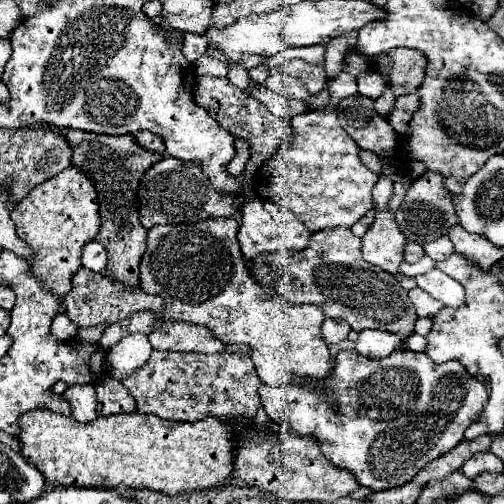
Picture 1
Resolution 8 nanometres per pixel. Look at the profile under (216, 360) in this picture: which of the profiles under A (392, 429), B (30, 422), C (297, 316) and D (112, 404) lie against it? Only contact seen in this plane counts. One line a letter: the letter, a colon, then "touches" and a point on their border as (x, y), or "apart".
A: touches (259, 394)
B: touches (185, 420)
C: touches (255, 368)
D: touches (130, 394)

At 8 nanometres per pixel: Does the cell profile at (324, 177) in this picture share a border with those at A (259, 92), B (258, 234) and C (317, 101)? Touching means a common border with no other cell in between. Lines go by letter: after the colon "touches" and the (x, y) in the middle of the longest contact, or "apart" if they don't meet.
A: touches (298, 115)
B: touches (290, 210)
C: touches (328, 100)

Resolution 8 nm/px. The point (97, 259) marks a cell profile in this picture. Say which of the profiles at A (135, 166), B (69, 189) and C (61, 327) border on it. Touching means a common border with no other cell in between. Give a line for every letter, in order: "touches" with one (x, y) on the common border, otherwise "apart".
A: touches (106, 250)
B: touches (82, 250)
C: apart

